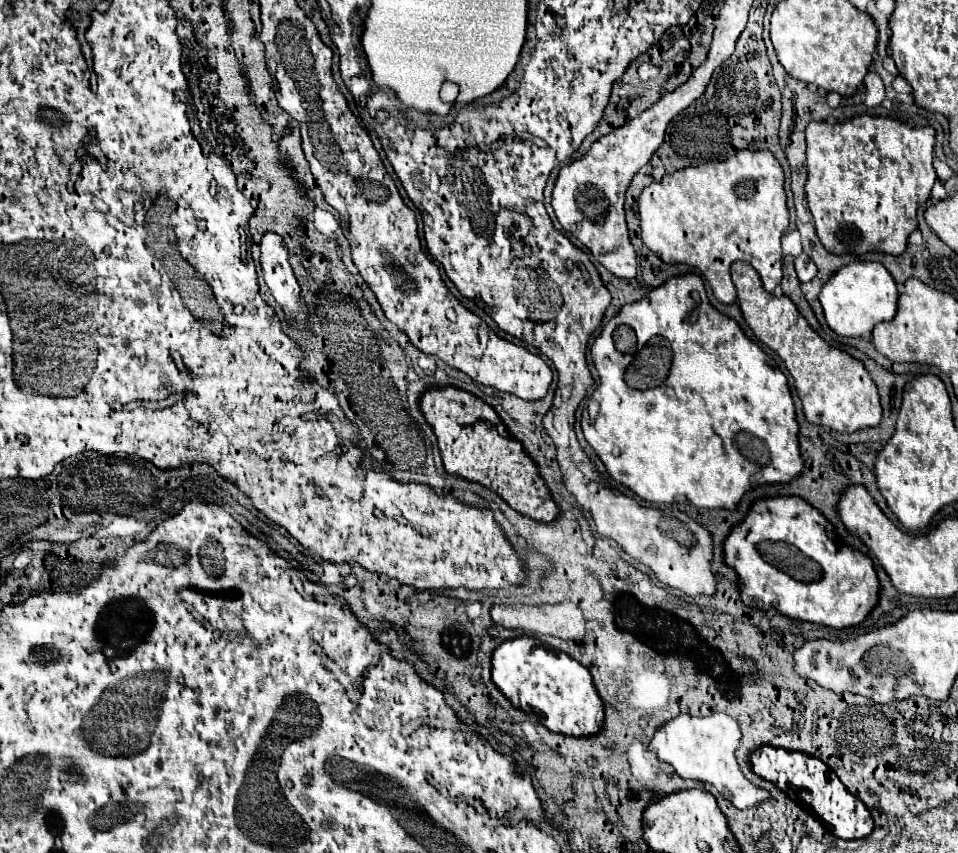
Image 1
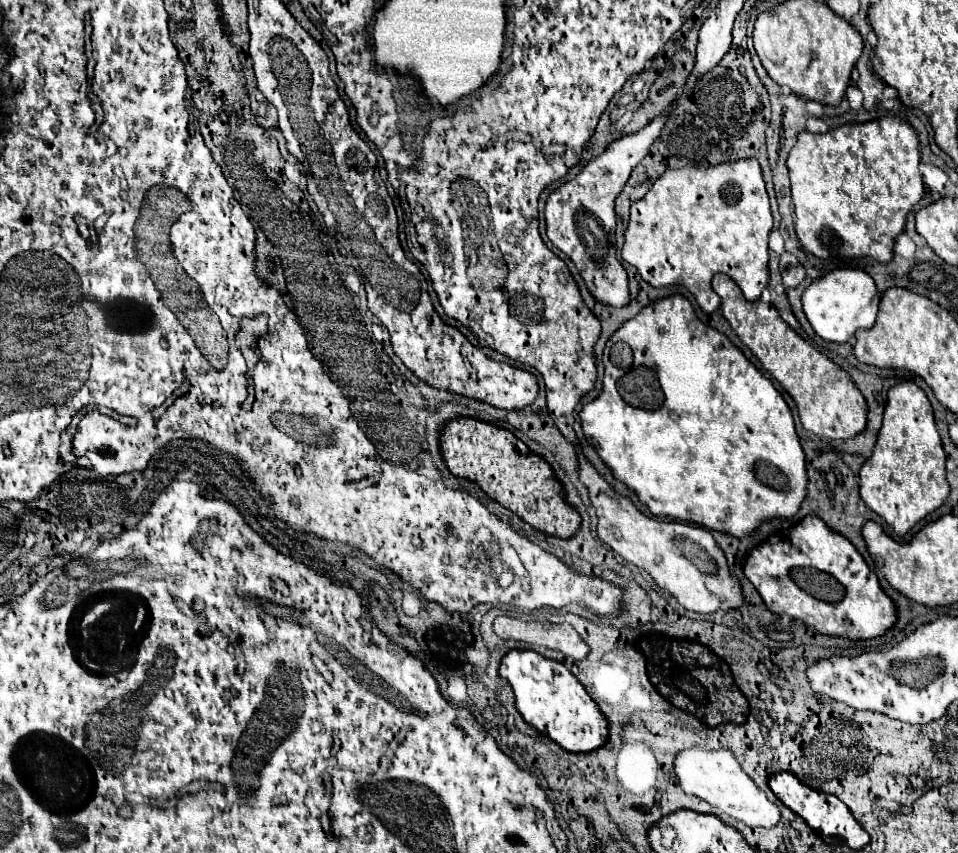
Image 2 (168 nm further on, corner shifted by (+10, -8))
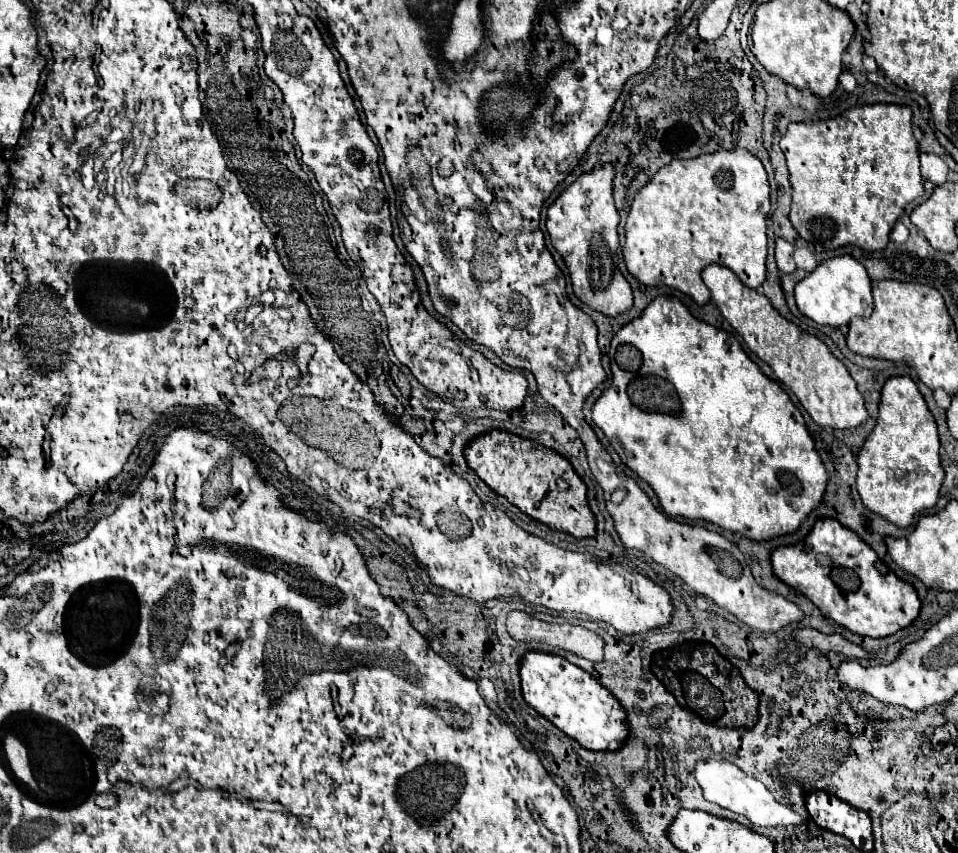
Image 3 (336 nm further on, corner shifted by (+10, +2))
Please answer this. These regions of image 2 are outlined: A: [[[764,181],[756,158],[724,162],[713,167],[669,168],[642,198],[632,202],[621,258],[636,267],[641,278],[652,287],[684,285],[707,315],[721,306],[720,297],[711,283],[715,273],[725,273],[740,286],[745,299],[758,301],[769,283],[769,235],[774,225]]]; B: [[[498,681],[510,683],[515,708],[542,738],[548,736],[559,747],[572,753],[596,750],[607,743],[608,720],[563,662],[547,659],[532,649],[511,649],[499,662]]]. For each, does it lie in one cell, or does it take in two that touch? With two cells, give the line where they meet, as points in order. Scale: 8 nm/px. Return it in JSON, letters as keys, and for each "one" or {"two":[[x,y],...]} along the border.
{"A":"one","B":"one"}

